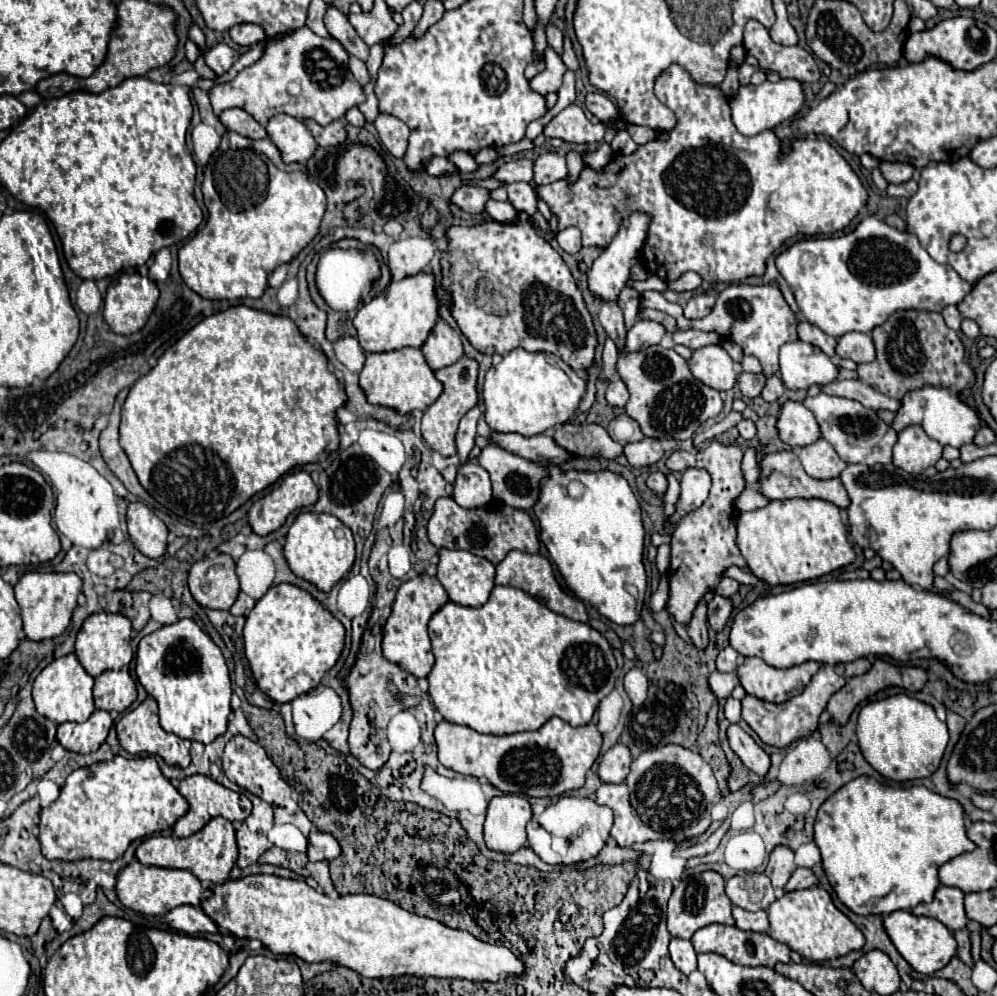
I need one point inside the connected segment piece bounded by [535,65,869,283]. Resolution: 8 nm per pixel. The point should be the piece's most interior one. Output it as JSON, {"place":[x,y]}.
{"place":[721,204]}

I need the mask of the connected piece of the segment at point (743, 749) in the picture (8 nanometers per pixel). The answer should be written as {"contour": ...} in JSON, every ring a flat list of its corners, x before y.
{"contour":[[733,723,729,727,729,745,731,749,739,755,739,759,743,761,743,765,747,769,751,769,753,773,757,773,759,777,765,777,769,767,771,767,771,759,769,755,737,725]]}

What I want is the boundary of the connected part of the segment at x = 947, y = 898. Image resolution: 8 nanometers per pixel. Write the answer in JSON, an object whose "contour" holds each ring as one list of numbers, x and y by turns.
{"contour":[[939,887,933,903,921,903,913,911,913,915,925,915,941,921,951,931,967,927,969,919,963,909,963,891,955,887]]}

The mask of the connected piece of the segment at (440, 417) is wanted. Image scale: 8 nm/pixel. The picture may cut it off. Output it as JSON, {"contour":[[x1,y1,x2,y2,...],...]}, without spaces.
{"contour":[[463,357,455,365,449,365,447,369,441,369,435,373,435,377,445,385,445,389,441,397,425,411,421,419,421,435,431,445,431,449,435,449,441,457,457,455,455,433,457,433,459,421,471,407,477,405,477,367,479,367,477,361]]}

